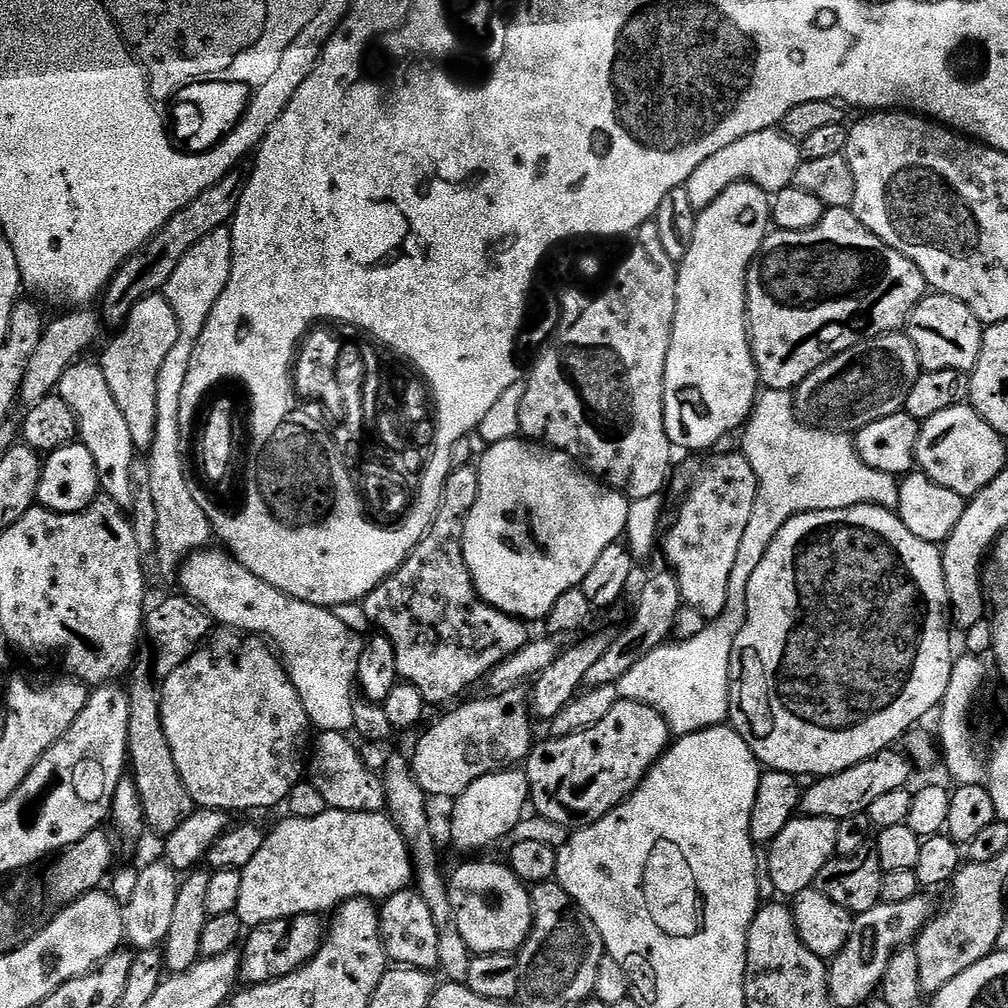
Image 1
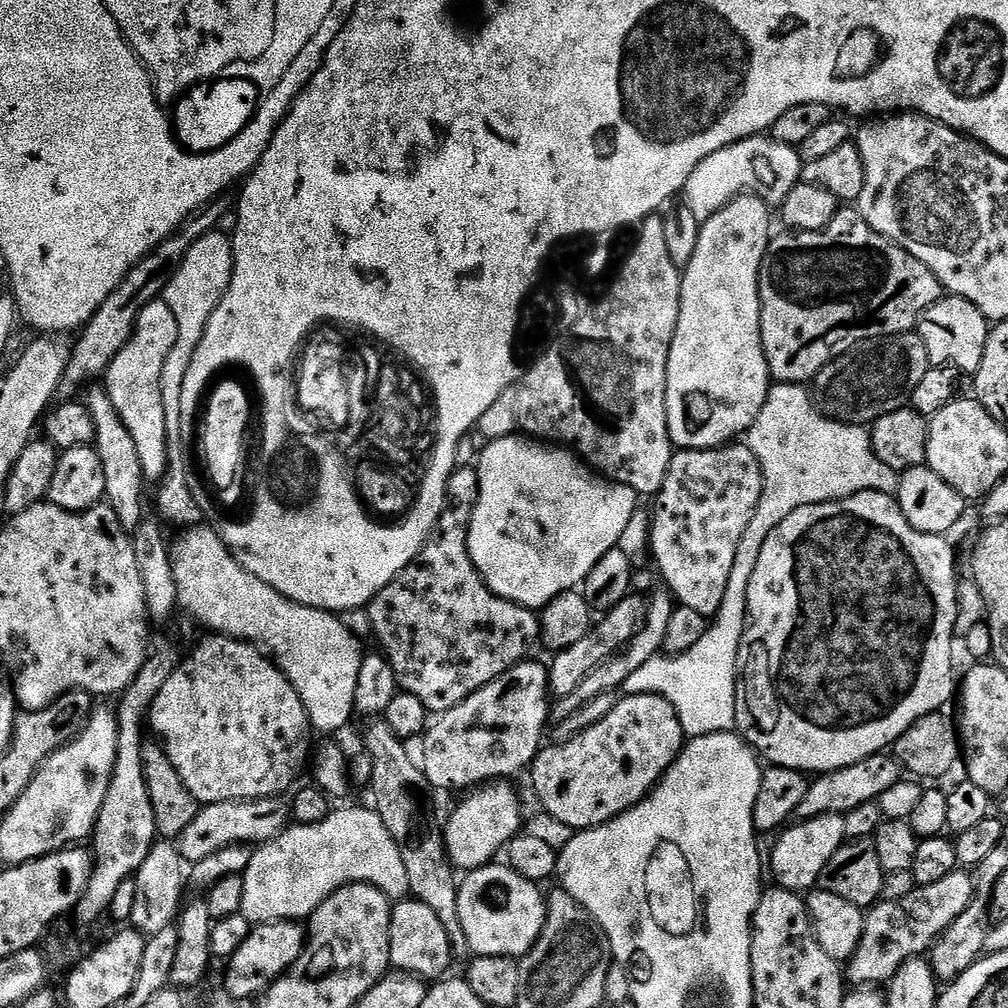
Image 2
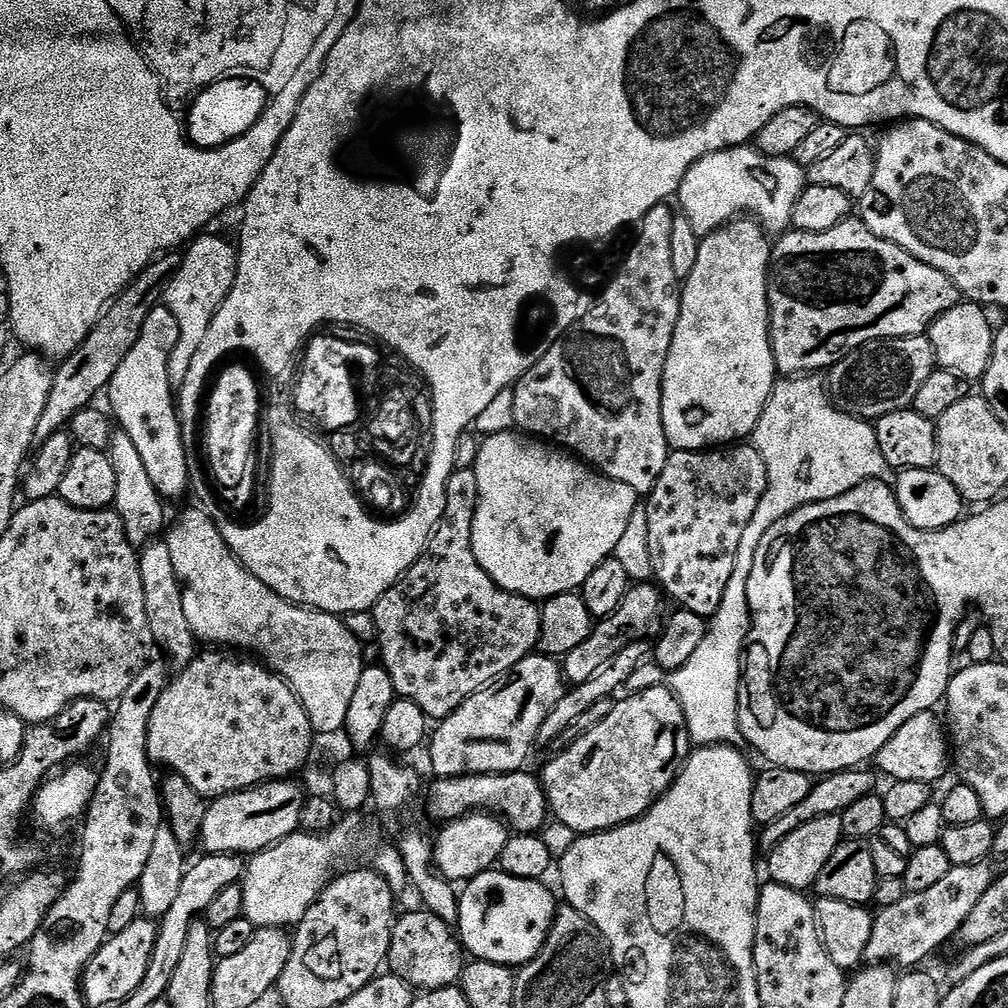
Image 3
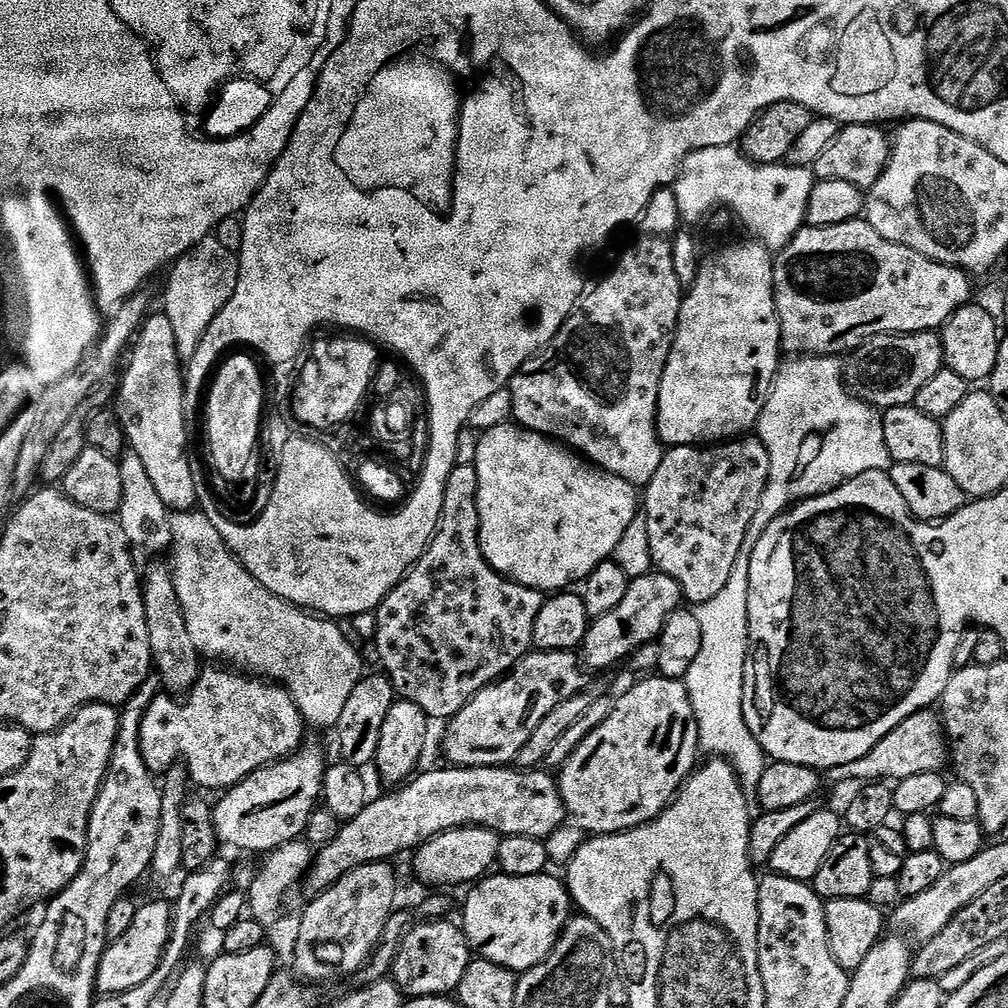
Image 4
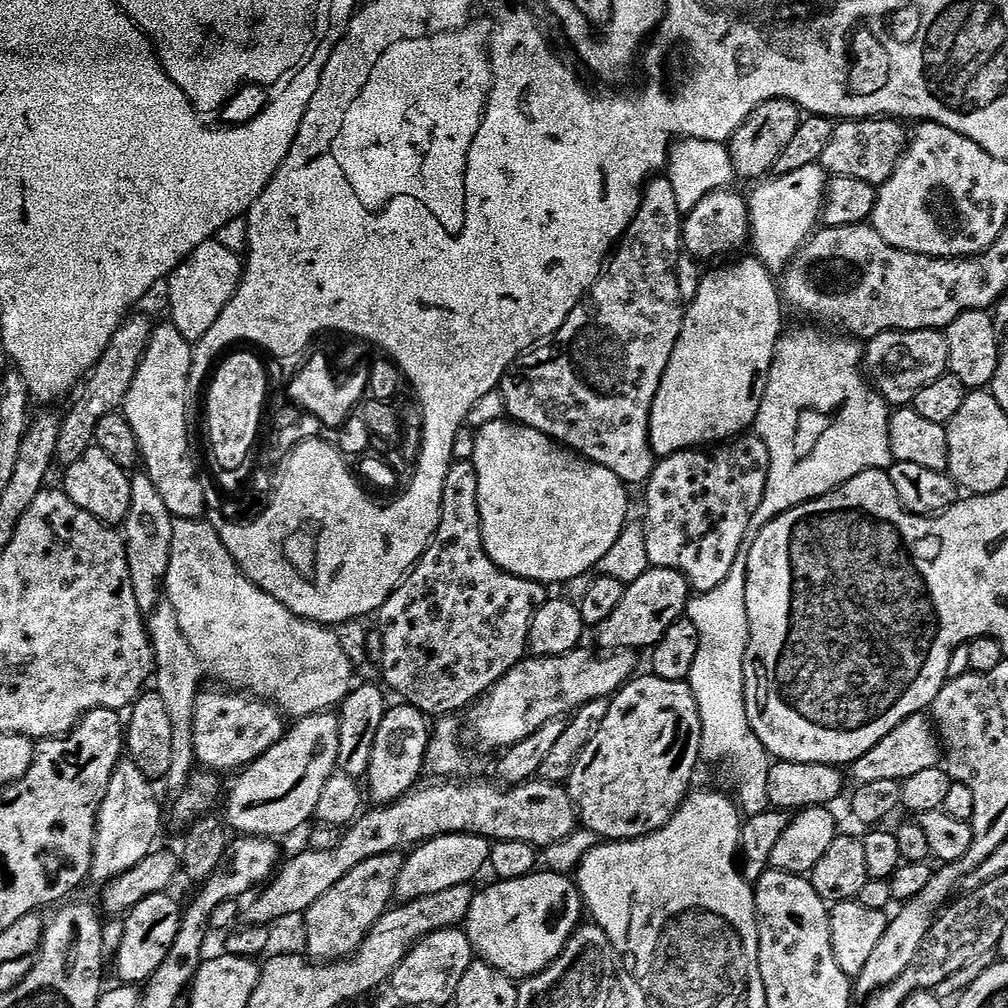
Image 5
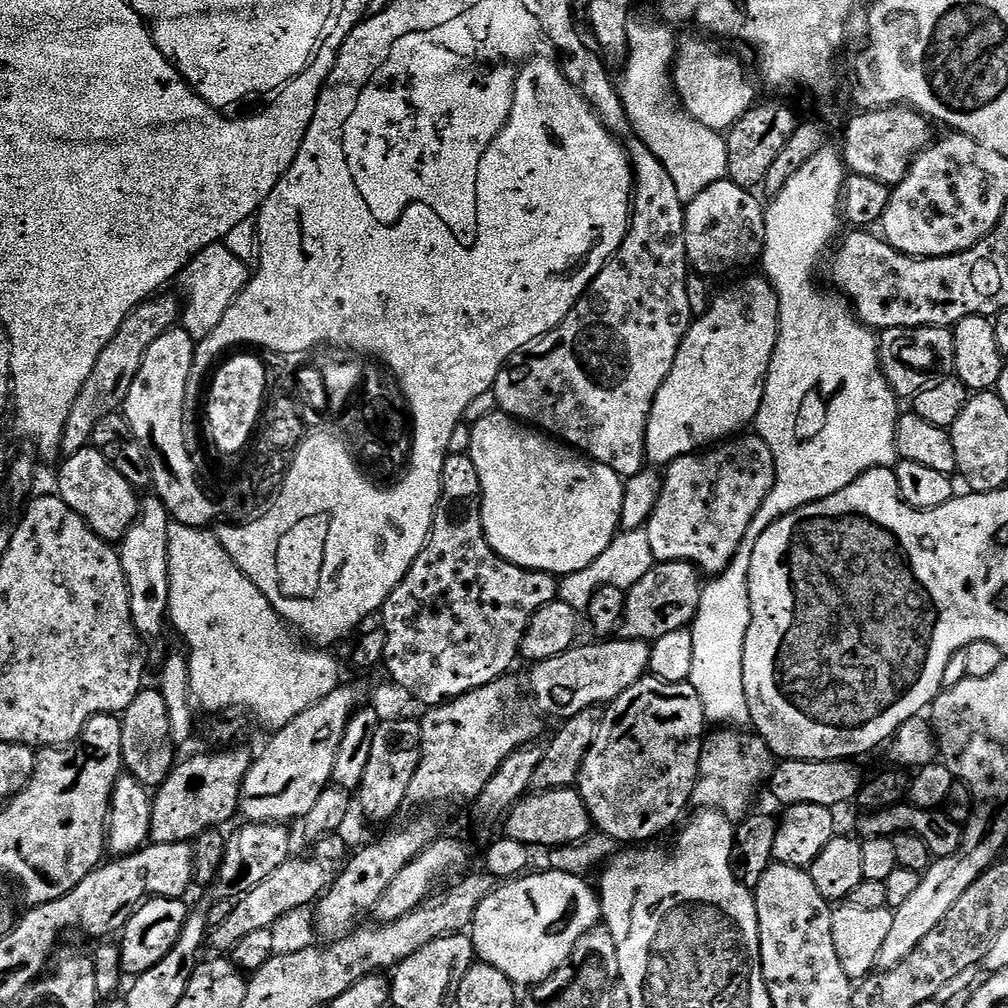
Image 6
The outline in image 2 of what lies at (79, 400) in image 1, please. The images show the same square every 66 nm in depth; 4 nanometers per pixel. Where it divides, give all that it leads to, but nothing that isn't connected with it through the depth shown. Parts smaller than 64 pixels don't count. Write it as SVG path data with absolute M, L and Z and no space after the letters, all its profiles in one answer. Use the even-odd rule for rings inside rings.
M96 387L91 389L93 392L86 397L86 403L94 418L96 431L94 447L98 458L102 458L102 472L106 474L104 495L108 507L114 510L114 514L118 514L118 522L122 522L125 532L131 534L146 518L144 512L146 481L142 474L142 462L138 462L138 449L130 439L130 430L122 426L122 418L118 418L118 410L114 410L114 402L110 402L107 391L103 387Z

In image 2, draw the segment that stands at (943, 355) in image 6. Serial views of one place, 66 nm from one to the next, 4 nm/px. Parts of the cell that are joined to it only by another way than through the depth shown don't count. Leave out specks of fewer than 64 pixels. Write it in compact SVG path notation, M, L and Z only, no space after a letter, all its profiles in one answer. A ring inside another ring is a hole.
M915 331L903 332L900 336L881 336L878 340L864 340L855 344L846 354L832 360L816 375L814 381L814 403L829 420L840 420L843 424L871 426L875 420L894 410L905 407L914 394L914 386L922 382L930 365L926 346Z

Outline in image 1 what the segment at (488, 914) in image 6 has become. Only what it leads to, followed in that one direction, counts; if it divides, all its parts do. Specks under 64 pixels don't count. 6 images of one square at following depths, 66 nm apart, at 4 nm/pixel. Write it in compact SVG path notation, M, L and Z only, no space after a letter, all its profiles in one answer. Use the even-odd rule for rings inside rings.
M476 858L473 864L464 864L456 873L451 873L448 881L448 893L454 906L458 922L458 931L466 938L466 946L473 954L485 956L491 952L515 953L526 942L532 929L532 897L525 882L512 872L507 863L491 864L488 860Z

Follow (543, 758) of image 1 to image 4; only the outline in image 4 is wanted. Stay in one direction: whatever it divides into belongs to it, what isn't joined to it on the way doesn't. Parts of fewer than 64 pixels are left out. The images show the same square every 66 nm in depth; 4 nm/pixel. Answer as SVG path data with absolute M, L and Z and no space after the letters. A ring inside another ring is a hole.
M653 674L649 680L644 680L641 684L636 684L621 700L617 699L612 706L612 713L594 730L591 734L576 747L574 754L564 763L563 768L558 772L558 783L564 811L574 821L577 828L582 829L585 834L592 836L613 836L616 832L628 832L631 828L640 828L644 824L650 823L651 820L662 815L664 809L668 807L676 798L676 793L684 787L684 781L692 775L697 767L696 754L701 751L699 744L699 726L695 720L694 708L691 705L690 694L687 692L687 686L684 680L671 680L659 674Z

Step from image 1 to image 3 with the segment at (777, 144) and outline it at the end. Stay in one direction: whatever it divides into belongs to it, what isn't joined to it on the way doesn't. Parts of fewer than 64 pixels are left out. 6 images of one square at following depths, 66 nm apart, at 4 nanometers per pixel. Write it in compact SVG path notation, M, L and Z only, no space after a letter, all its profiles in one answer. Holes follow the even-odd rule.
M755 147L724 148L714 154L706 154L682 178L678 201L679 211L690 220L694 234L699 238L708 235L708 208L724 208L725 217L747 214L760 221L765 233L783 234L789 231L792 211L806 187L803 167L786 156L767 156Z

